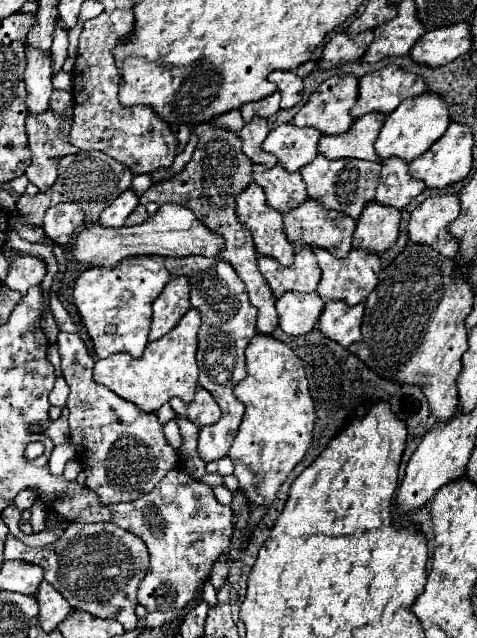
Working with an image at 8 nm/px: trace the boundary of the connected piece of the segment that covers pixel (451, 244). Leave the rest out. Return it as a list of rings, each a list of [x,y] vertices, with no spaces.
[[[455,194],[431,196],[411,212],[409,240],[413,244],[427,244],[447,258],[455,258],[459,244],[447,234],[451,220],[459,216],[459,200]]]

